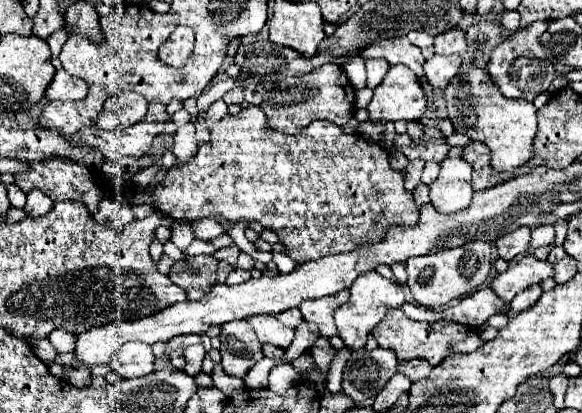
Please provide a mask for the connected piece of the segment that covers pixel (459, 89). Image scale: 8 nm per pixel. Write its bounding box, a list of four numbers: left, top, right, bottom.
[444,66,536,172]

